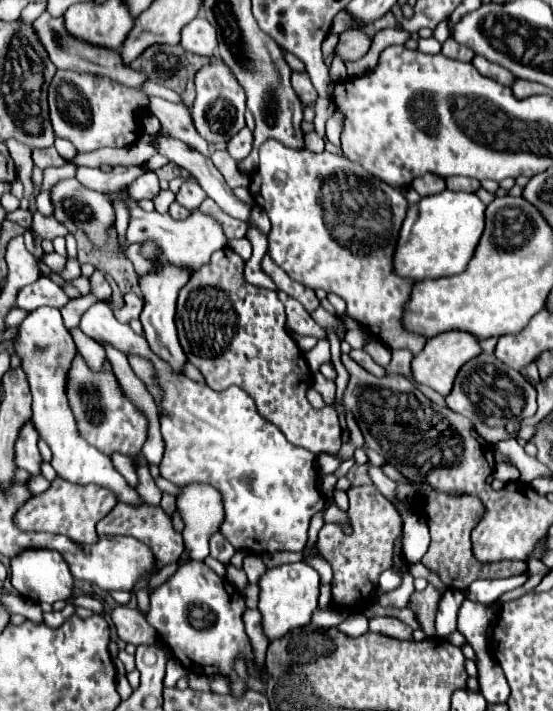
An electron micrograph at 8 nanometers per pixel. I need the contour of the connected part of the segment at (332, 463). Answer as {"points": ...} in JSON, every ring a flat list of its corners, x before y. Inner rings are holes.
{"points":[[322,453,322,455,316,457,316,465,318,465,318,471,320,471,322,475,336,473,336,469,342,465,342,461,344,461,344,459,334,457,334,455,330,455,330,453]]}

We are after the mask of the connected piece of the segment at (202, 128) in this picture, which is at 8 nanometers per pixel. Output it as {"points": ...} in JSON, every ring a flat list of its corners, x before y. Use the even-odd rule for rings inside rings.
{"points":[[218,57,212,59,210,65,202,67,196,75,196,101,192,107,192,119,196,125,196,131,208,141,208,143,220,143,228,141,232,135,236,135,240,129,246,127,244,123,244,111,246,111,246,95,244,89,238,85,238,81,232,77,230,69,222,65]]}

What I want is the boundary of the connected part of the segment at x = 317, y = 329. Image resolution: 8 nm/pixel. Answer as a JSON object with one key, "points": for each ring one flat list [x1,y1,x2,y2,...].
{"points":[[286,297,284,303,286,303,284,307,286,307,286,319,290,325,290,331,294,331,298,335,310,335,316,339,328,339,326,329,322,329,296,299]]}

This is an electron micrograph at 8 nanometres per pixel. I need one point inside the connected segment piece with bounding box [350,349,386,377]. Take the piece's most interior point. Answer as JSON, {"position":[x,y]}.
{"position":[362,358]}

